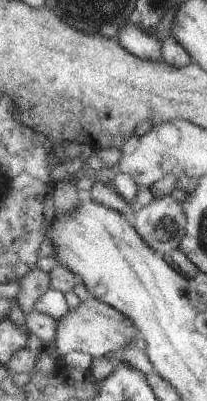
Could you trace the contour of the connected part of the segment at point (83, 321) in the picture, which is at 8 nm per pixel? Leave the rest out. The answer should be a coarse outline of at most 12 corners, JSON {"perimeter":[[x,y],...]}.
{"perimeter":[[94,297],[59,321],[51,345],[102,357],[129,348],[139,328]]}

